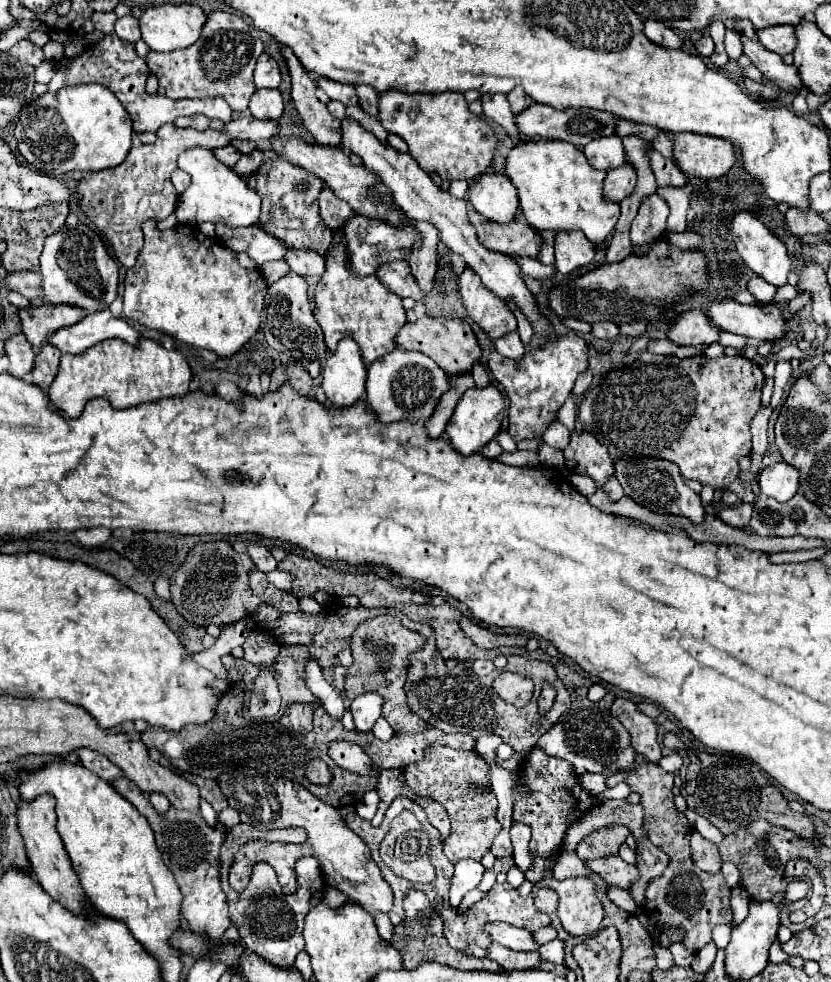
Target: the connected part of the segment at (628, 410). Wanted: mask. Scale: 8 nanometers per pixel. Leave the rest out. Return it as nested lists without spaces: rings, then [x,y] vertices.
[[[642,352],[638,360],[624,368],[610,370],[586,392],[578,410],[578,420],[608,448],[612,460],[630,456],[668,460],[680,468],[684,478],[722,490],[740,472],[738,456],[750,454],[750,420],[758,412],[762,384],[764,374],[760,366],[744,356],[718,356],[710,360],[706,356],[674,358]]]

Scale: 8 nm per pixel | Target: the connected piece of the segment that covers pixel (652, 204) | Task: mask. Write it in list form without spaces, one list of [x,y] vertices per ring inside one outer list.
[[[658,194],[648,196],[638,210],[638,216],[632,222],[630,228],[630,250],[638,252],[644,246],[648,246],[652,240],[656,240],[666,230],[666,218],[670,214],[670,208],[666,200],[662,200]]]

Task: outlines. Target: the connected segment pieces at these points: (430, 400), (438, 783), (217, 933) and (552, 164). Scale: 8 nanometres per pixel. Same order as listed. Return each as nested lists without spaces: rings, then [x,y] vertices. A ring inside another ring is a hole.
[[[398,348],[370,364],[364,402],[382,424],[404,420],[416,424],[426,422],[434,414],[440,396],[446,394],[448,390],[450,378],[434,360],[420,352],[408,352],[404,348]]]
[[[434,744],[434,748],[428,748],[422,762],[403,768],[406,784],[414,794],[422,798],[432,798],[446,808],[452,822],[452,832],[444,840],[444,854],[452,864],[462,858],[472,858],[480,862],[486,850],[490,850],[496,834],[502,830],[502,824],[496,818],[498,800],[492,792],[488,772],[490,770],[486,762],[478,754],[468,750],[454,750],[442,744]]]
[[[118,778],[112,782],[112,786],[142,816],[148,818],[148,822],[156,834],[156,844],[158,844],[158,850],[164,858],[164,864],[174,872],[176,882],[184,894],[182,916],[188,920],[190,930],[210,938],[210,942],[220,940],[222,934],[226,932],[226,928],[230,926],[228,902],[226,902],[226,896],[220,888],[220,876],[218,876],[218,868],[220,868],[218,854],[220,854],[222,840],[226,838],[226,828],[222,824],[218,824],[216,828],[210,828],[200,814],[194,816],[192,812],[182,812],[172,806],[170,806],[168,814],[164,818],[160,818],[156,814],[156,810],[152,808],[152,804],[148,802],[148,798],[138,790],[138,786],[134,782],[130,782],[128,778]]]
[[[542,140],[516,144],[506,158],[506,174],[520,194],[520,206],[526,222],[544,232],[582,230],[592,244],[602,244],[612,232],[620,216],[620,204],[608,202],[602,194],[606,170],[594,170],[584,152],[564,140]]]

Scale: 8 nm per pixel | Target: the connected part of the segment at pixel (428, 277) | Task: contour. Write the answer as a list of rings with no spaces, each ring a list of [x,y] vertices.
[[[414,222],[414,226],[420,230],[420,236],[418,236],[418,244],[414,244],[410,252],[410,268],[420,290],[424,292],[424,296],[428,296],[432,290],[436,268],[438,268],[436,246],[440,238],[438,238],[438,230],[432,224]]]

